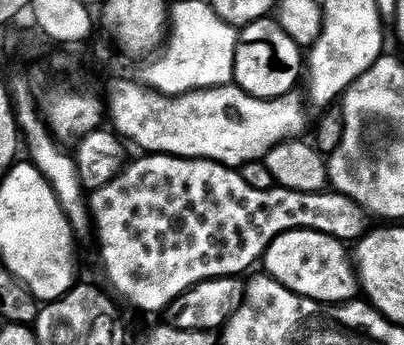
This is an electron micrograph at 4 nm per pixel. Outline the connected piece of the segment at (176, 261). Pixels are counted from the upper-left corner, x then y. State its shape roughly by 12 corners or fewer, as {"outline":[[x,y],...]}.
{"outline":[[141,156],[92,191],[114,288],[168,311],[280,234],[356,244],[336,192],[259,192],[206,158]]}

